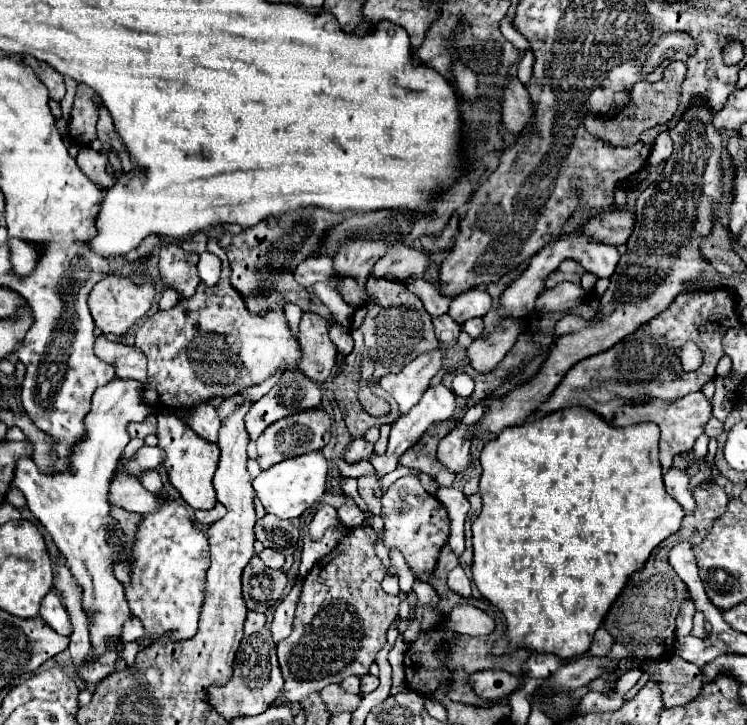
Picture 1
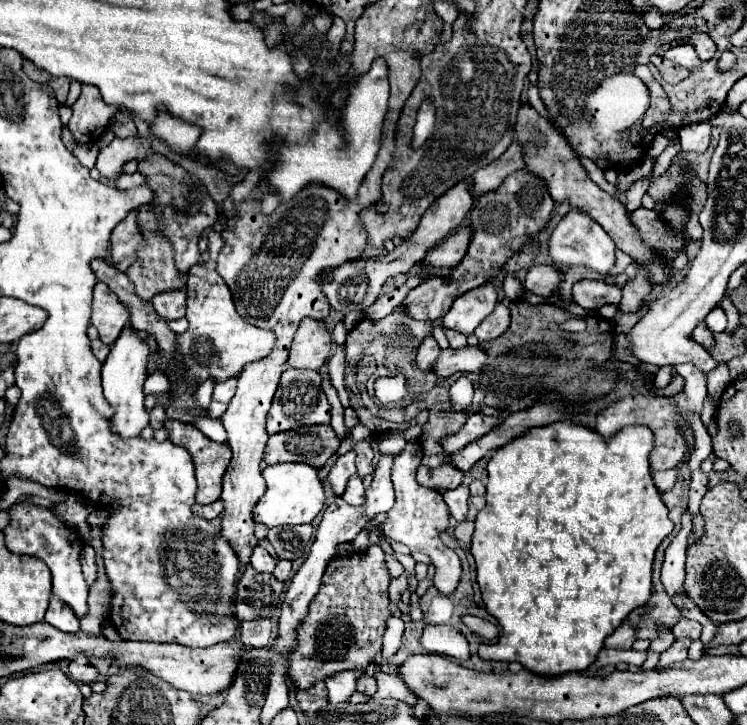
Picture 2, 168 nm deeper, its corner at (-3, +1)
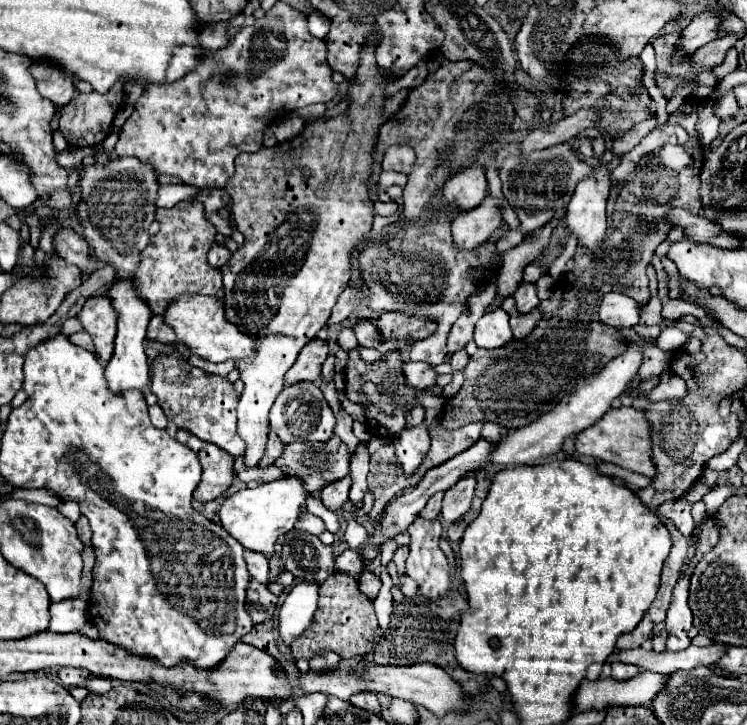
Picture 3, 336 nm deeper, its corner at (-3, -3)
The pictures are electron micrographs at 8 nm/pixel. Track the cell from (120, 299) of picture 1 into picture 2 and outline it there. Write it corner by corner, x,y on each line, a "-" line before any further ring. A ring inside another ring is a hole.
96,283
92,301
92,325
98,329
100,339
112,345
124,327
130,325
128,307
104,283

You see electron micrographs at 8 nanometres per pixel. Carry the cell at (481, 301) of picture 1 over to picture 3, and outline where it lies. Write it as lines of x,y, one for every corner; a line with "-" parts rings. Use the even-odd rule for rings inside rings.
486,283
480,293
470,297
472,303
468,305
468,309
458,317
458,321
450,329
450,335
448,335
448,351
450,353
456,353
456,349
464,349
466,343
472,341
476,321
486,313
486,307
494,301
494,295
496,295
494,283

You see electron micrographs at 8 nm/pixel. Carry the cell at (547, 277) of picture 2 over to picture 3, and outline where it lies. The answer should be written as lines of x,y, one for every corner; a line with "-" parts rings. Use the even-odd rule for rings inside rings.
522,283
518,287
518,291
514,293
514,301
516,301
516,309
520,315
530,313
536,307
536,285
534,283

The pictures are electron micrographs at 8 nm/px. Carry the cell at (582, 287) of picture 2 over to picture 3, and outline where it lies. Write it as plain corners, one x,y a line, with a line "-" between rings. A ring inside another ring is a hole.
608,293
600,305
600,321
616,329
630,329
638,325
640,309
634,299
624,293

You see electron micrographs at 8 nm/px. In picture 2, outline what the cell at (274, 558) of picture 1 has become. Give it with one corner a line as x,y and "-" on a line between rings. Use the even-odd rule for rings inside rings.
260,545
254,547
254,553
252,553
250,563
252,563
252,567
254,567
256,571
266,571
266,573
272,573
274,567
276,567
274,557
272,557
264,547
260,547

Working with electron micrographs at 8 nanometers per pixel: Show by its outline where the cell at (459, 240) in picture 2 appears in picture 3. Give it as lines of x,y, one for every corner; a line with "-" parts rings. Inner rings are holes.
488,195
476,209
462,211
452,221
452,237
456,247
474,249
486,243
500,225
502,225
502,201

